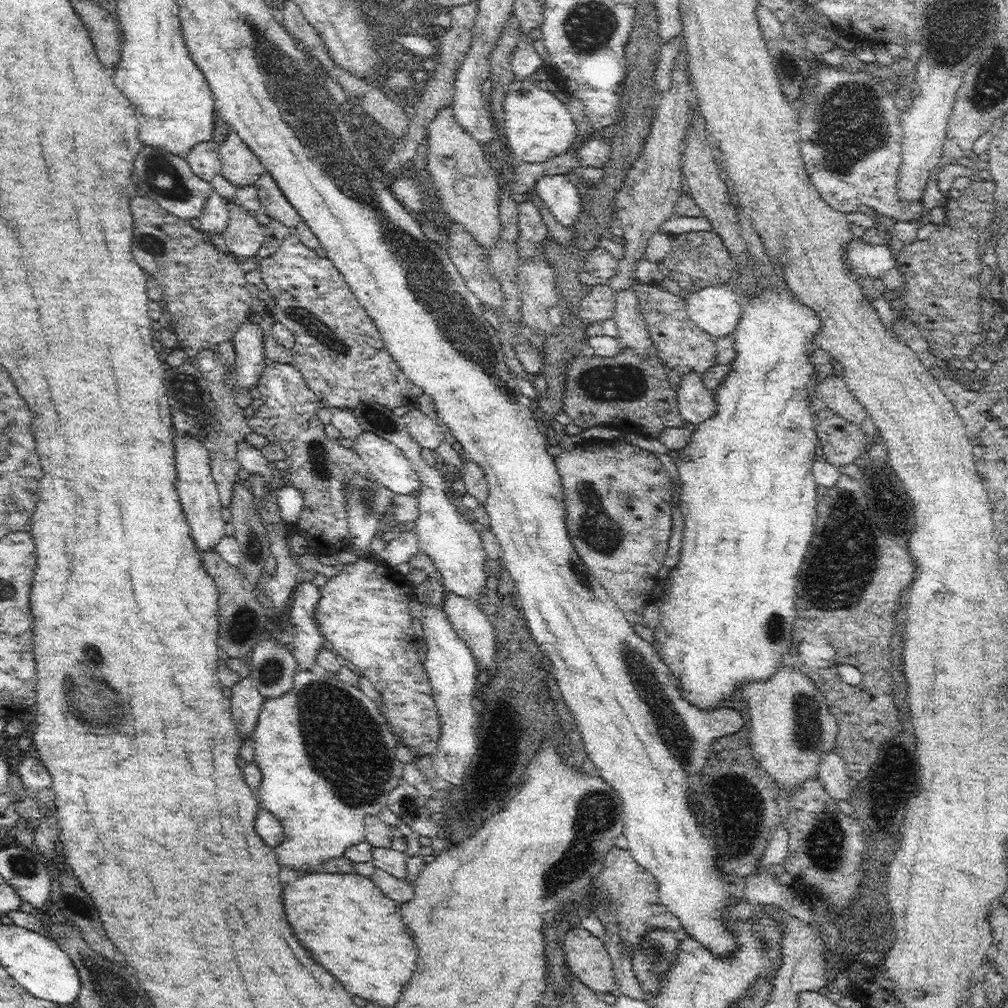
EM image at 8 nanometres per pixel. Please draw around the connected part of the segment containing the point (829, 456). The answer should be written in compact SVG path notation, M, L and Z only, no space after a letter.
M820 410L815 413L815 417L817 422L814 429L817 433L818 445L822 448L822 456L819 459L824 463L840 467L853 463L860 457L860 449L865 448L865 444L870 444L870 439L860 430L860 427L848 424L831 410Z

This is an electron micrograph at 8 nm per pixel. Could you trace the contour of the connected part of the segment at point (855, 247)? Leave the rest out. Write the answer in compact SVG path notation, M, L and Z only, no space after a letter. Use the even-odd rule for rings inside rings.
M855 238L848 250L849 262L860 274L862 271L874 275L874 278L882 275L899 264L898 252L886 244L864 244L859 238Z

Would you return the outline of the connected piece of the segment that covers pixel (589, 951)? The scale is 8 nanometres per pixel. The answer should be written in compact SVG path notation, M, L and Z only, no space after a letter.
M570 929L565 935L564 951L572 976L577 977L594 995L619 992L612 962L601 938L592 936L584 929Z

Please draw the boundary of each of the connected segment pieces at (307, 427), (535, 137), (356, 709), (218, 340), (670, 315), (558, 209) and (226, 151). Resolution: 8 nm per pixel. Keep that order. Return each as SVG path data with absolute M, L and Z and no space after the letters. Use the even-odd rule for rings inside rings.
M267 358L254 384L254 392L261 397L263 405L247 419L250 430L284 452L284 481L303 498L300 514L289 526L290 534L303 538L307 550L319 557L349 549L353 486L356 479L366 479L376 485L376 478L354 448L346 448L338 439L328 438L324 422L316 413L323 407L322 401L296 366L278 364Z
M526 80L512 82L504 102L506 136L517 161L544 162L566 154L576 139L576 122L558 96Z
M316 668L310 672L297 672L294 678L294 688L289 690L284 698L275 701L265 700L262 710L259 712L252 739L254 740L255 751L253 762L260 769L261 777L258 786L254 788L254 794L258 798L258 804L262 810L270 812L280 823L282 842L274 848L276 860L280 868L292 870L292 872L316 872L324 864L328 864L332 858L342 858L346 850L352 845L365 841L365 824L369 817L377 816L387 806L388 797L391 790L394 790L402 780L402 763L396 758L396 747L401 742L392 730L386 716L380 708L372 702L360 689L342 682L337 675L332 675L322 668Z
M136 196L132 200L132 212L136 220L134 258L163 286L180 348L192 358L201 350L216 349L230 341L251 306L247 272L229 253L218 251L210 236L194 229L189 221L168 214L153 198Z
M641 281L636 283L636 289L640 293L642 314L646 319L650 338L657 348L656 357L666 359L672 367L676 367L678 374L689 370L703 373L718 364L715 336L692 321L683 296L672 294L664 285L646 284Z
M544 174L534 182L532 190L565 227L570 226L581 211L579 192L566 175Z
M234 128L219 142L221 174L237 186L254 184L266 167Z

